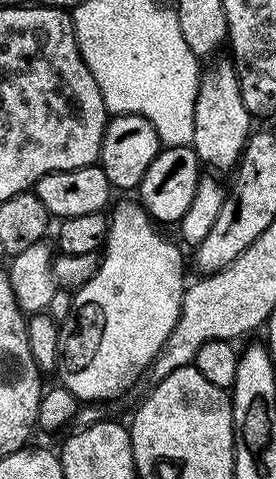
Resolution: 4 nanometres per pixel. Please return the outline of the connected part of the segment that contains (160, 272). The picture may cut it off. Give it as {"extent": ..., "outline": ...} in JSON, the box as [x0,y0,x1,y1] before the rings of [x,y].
{"extent":[59,200,186,402],"outline":[[[124,200],[116,209],[111,209],[108,238],[104,241],[98,270],[94,278],[90,278],[90,282],[75,289],[70,314],[59,325],[59,383],[66,390],[70,390],[70,394],[74,394],[80,402],[116,400],[123,392],[130,391],[135,386],[136,379],[151,369],[153,358],[158,354],[158,350],[162,350],[166,338],[170,338],[174,322],[178,322],[186,287],[181,245],[171,244],[159,232],[161,229],[148,215],[144,205],[132,200]]]}

